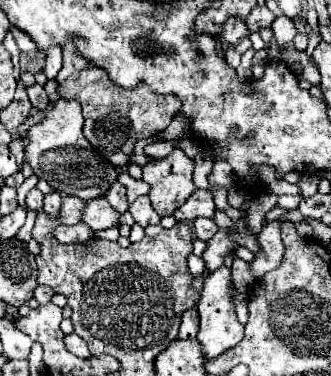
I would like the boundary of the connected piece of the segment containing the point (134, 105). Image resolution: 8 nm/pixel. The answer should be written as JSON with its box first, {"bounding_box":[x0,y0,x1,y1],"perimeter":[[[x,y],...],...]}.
{"bounding_box":[56,38,182,168],"perimeter":[[[72,38],[64,42],[62,54],[64,54],[64,64],[56,76],[60,84],[58,92],[66,100],[78,100],[82,104],[86,138],[116,168],[128,166],[130,156],[134,154],[134,144],[142,138],[150,138],[156,132],[162,132],[170,124],[174,114],[182,108],[182,102],[176,96],[156,94],[144,82],[140,82],[134,88],[118,86],[116,82],[110,80],[104,68],[90,64],[78,54]]]}

